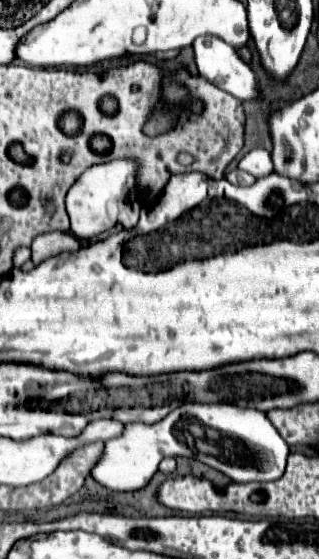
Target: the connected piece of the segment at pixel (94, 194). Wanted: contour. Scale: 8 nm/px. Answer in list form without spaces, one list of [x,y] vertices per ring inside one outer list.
[[[113,159],[107,163],[99,163],[89,167],[69,189],[67,193],[67,213],[71,219],[71,231],[89,239],[93,235],[101,235],[103,231],[121,223],[125,229],[135,227],[139,219],[139,201],[137,201],[137,159]]]

